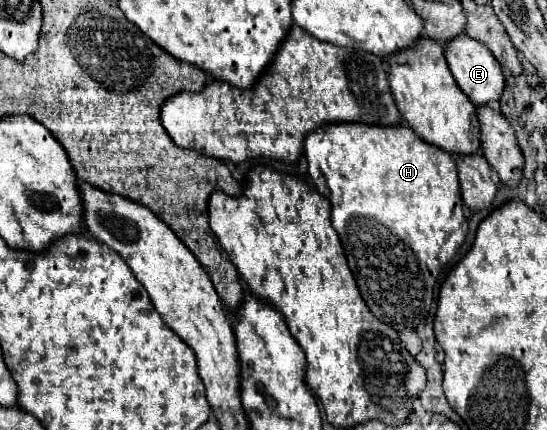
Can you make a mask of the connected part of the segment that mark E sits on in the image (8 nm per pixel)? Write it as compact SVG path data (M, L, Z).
M458 35L456 43L448 43L448 47L444 47L444 53L446 53L448 67L458 83L458 87L468 95L468 99L474 105L482 105L482 103L500 99L502 89L504 89L504 75L502 75L502 69L500 69L500 63L496 61L496 57L482 43L476 43L476 39L468 37L468 35Z

